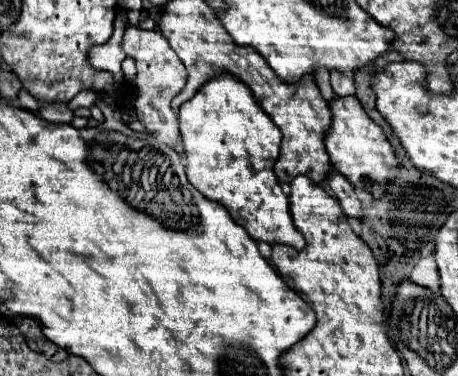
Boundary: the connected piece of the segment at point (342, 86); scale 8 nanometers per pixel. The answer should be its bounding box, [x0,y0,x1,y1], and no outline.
[330,70,354,94]

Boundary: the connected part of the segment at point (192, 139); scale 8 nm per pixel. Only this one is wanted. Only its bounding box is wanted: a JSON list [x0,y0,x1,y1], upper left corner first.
[178,74,304,248]

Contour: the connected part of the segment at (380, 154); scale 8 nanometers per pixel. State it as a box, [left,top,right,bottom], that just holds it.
[324,96,398,188]

